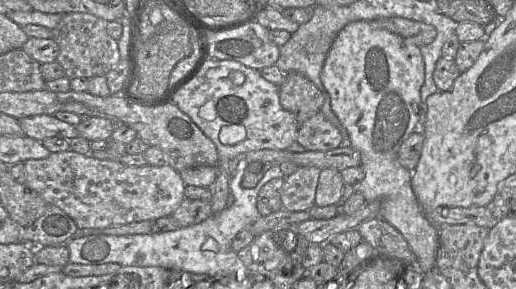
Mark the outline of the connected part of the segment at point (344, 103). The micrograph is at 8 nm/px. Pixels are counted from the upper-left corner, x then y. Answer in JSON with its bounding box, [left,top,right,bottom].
[321,20,439,273]

